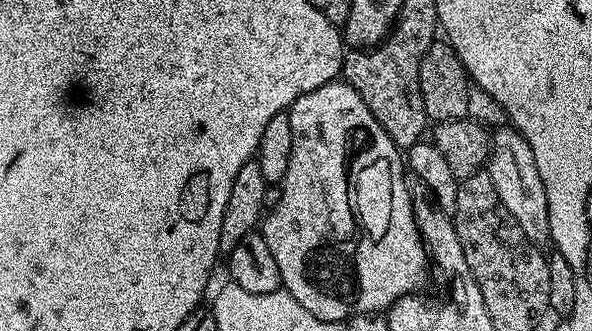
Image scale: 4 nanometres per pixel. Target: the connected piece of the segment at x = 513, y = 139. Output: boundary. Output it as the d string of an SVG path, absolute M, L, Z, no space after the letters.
M511 127L497 128L490 137L490 152L486 162L486 171L494 183L494 191L498 191L498 199L502 199L502 207L514 215L514 223L522 227L524 234L533 243L547 242L548 236L548 204L546 203L546 187L538 175L538 163L534 163L534 151L530 151L530 143L517 129Z

